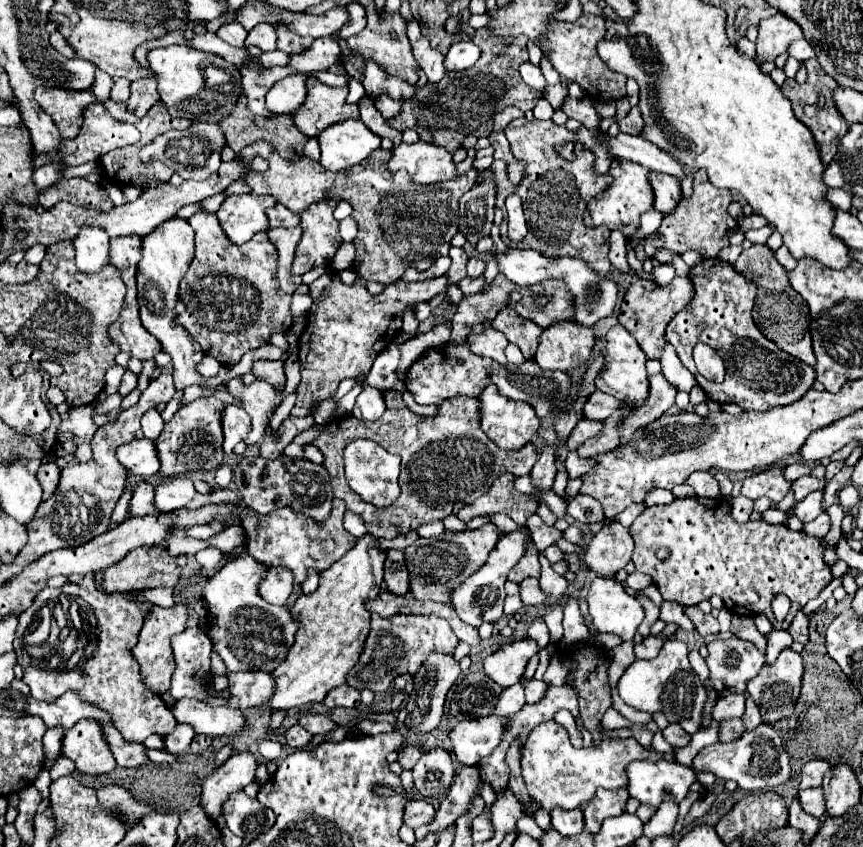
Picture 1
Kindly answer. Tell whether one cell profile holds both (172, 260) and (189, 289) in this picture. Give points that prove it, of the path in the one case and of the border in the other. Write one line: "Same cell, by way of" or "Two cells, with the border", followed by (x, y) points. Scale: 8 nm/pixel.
Two cells, with the border (180, 301), (180, 284), (184, 276), (189, 272), (190, 264), (195, 256), (195, 234), (187, 219)

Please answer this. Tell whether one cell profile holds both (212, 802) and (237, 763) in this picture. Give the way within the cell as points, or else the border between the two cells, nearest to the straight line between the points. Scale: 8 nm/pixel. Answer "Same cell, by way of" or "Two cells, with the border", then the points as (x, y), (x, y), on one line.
Same cell, by way of (218, 794)

